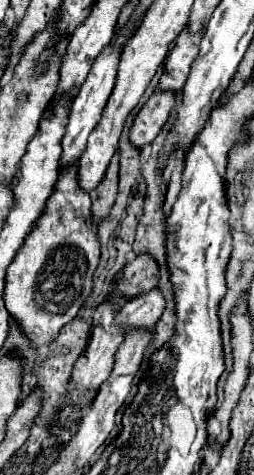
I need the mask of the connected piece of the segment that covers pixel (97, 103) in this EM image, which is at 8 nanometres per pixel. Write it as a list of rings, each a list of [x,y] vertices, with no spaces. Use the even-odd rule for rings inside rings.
[[[125,27],[121,31],[121,35],[113,41],[113,45],[107,45],[103,49],[103,53],[97,57],[97,61],[93,63],[85,83],[81,85],[79,89],[79,95],[73,99],[71,103],[71,109],[69,109],[69,121],[67,121],[67,127],[65,127],[65,135],[61,139],[61,147],[63,147],[63,153],[61,153],[61,159],[59,159],[59,165],[61,169],[63,167],[69,167],[73,165],[75,161],[79,161],[79,157],[83,155],[85,151],[85,143],[87,143],[87,137],[89,133],[93,131],[93,127],[99,123],[101,119],[101,113],[107,105],[107,99],[109,99],[109,93],[113,91],[113,85],[115,85],[115,77],[117,77],[117,61],[119,61],[119,55],[121,55],[121,49],[123,49],[123,43],[127,41],[127,35],[129,35],[131,27]]]

